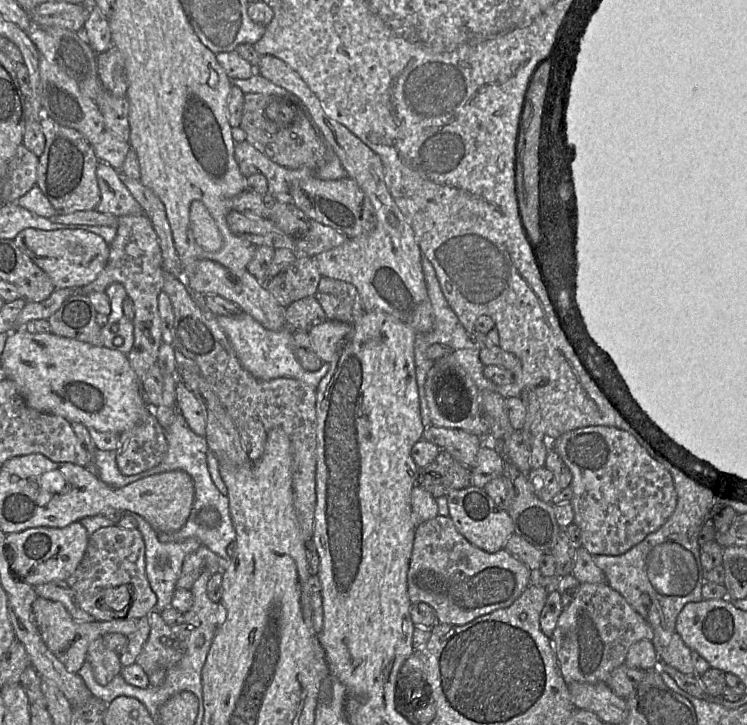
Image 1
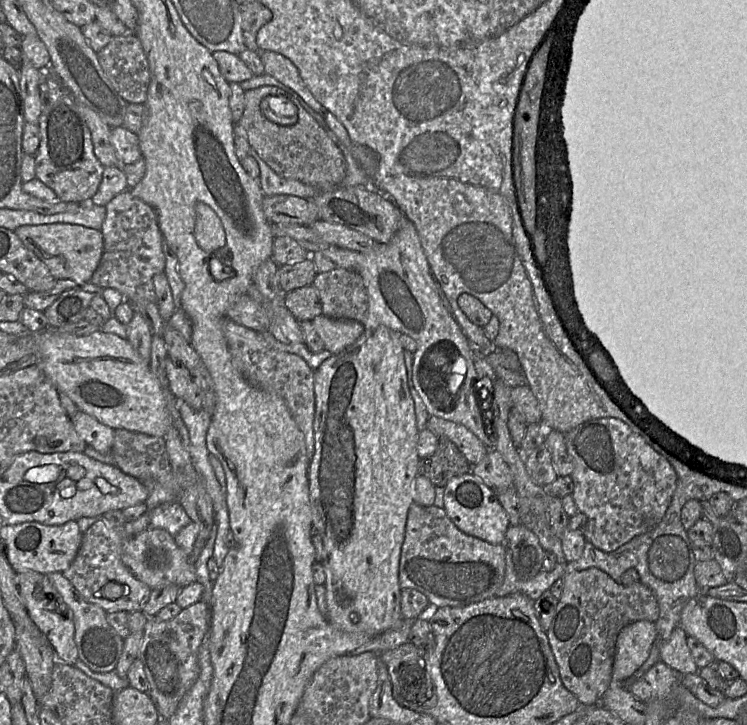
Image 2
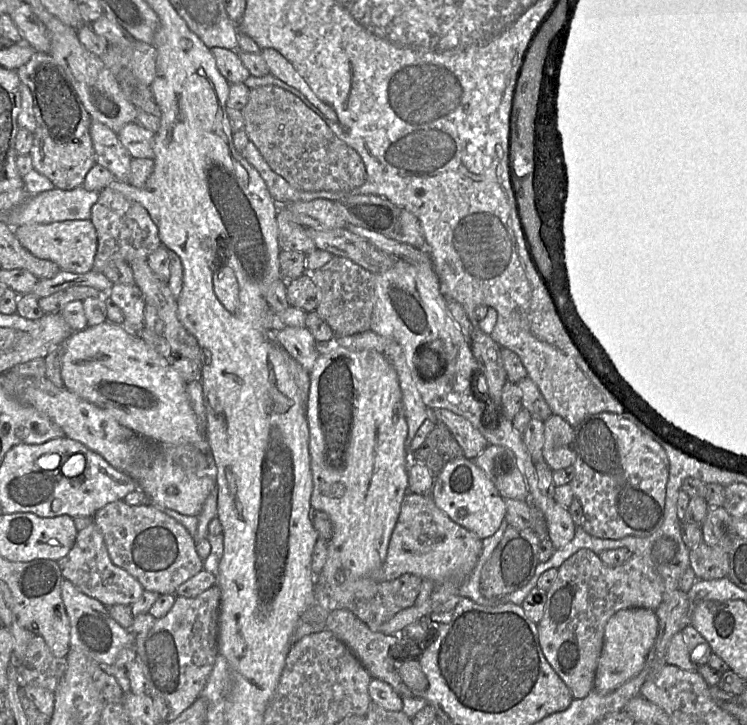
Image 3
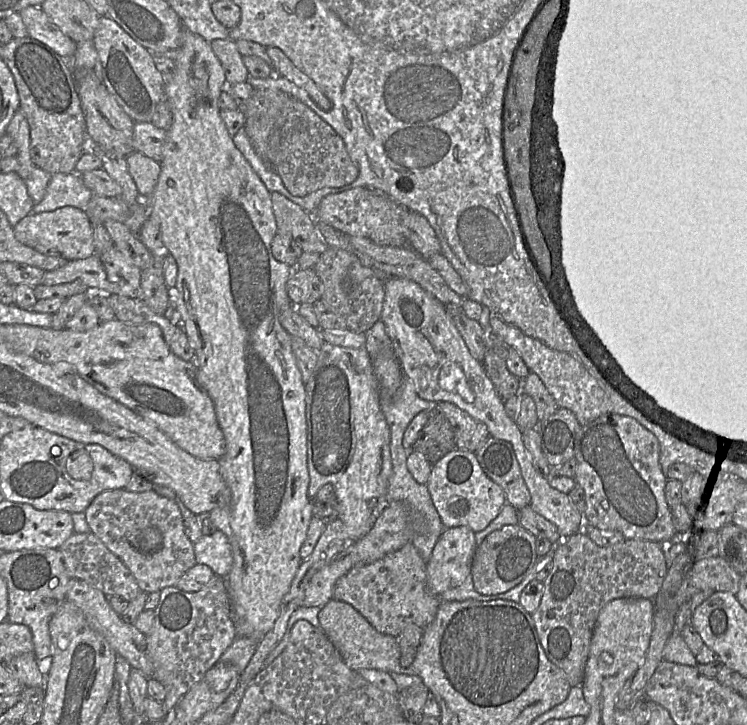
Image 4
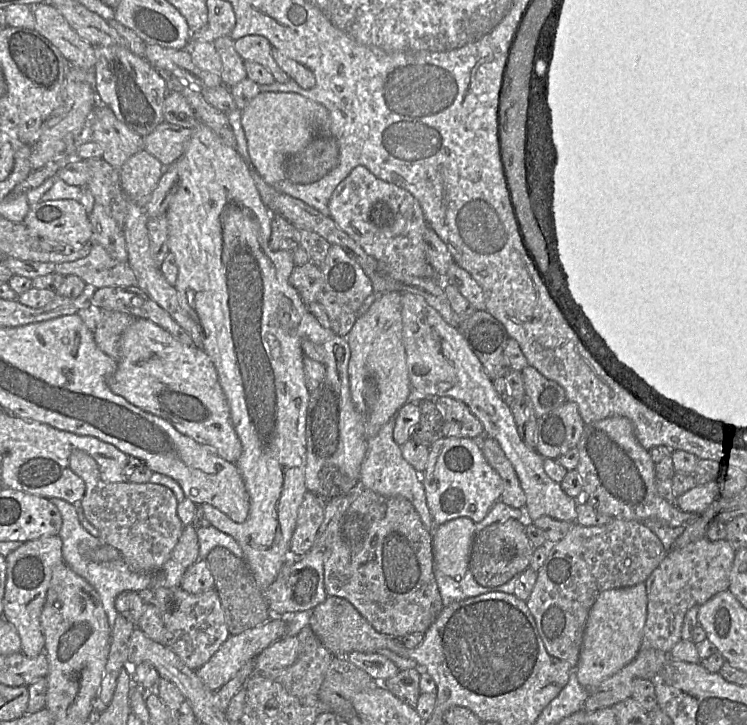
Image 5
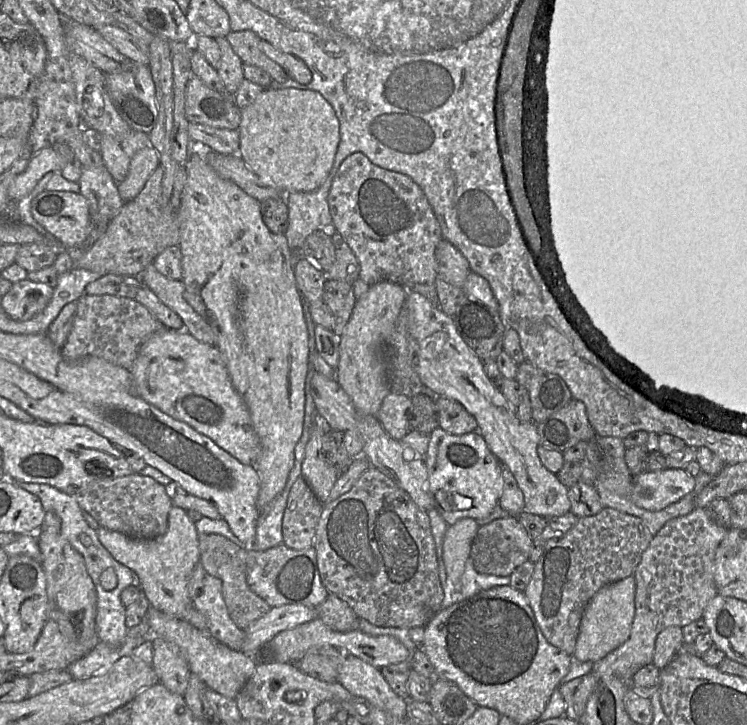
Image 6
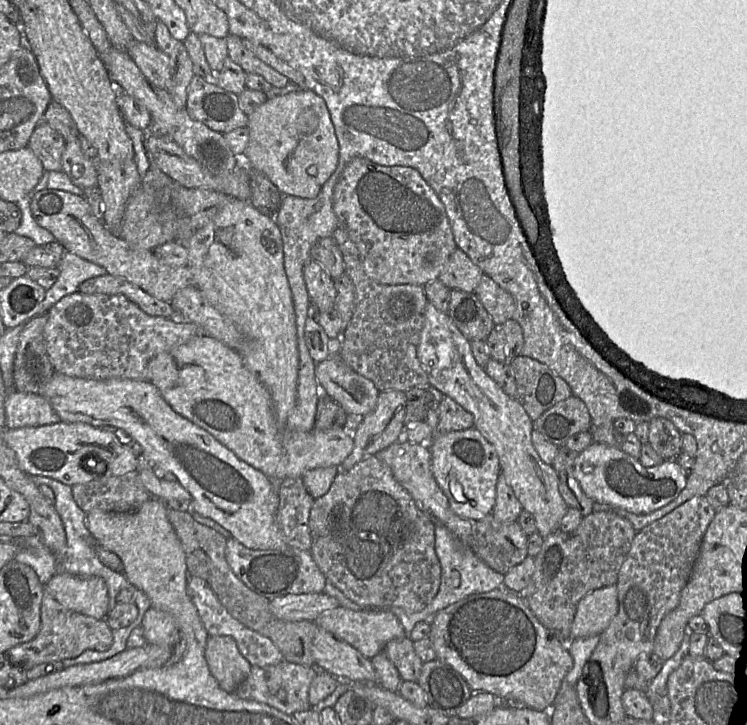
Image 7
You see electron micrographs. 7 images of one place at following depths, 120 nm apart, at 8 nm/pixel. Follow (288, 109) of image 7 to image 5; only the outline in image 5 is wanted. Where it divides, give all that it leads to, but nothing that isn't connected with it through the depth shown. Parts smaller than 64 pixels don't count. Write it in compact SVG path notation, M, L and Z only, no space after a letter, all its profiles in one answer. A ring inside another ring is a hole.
M260 92L242 110L241 122L251 161L270 185L287 179L288 158L303 150L315 137L331 136L331 119L327 108L293 92Z

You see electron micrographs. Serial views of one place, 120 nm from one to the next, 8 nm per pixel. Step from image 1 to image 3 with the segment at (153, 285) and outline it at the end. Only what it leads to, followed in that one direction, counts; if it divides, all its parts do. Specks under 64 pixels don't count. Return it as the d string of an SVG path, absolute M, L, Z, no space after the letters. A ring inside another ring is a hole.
M109 187L98 192L98 199L91 208L90 221L97 233L98 247L94 260L94 269L97 271L103 272L110 260L124 260L129 263L137 258L147 259L162 245L158 229L147 210Z

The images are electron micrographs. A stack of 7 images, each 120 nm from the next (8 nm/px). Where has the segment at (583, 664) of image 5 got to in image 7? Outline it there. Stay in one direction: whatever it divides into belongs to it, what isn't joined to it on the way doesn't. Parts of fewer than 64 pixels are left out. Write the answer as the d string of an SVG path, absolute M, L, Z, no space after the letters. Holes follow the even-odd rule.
M616 585L594 590L583 597L571 626L571 639L601 635L618 612Z

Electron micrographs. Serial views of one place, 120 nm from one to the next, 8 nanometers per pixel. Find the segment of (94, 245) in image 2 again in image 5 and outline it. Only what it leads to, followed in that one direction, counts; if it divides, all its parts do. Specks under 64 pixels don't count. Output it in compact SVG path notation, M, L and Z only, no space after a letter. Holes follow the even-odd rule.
M41 200L29 210L24 224L41 238L75 250L93 240L89 215L77 200Z

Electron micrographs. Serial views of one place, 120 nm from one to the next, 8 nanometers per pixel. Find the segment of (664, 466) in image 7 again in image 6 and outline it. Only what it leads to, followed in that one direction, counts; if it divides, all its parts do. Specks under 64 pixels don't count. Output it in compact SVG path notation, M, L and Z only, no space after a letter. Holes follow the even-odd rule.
M684 469L643 471L634 476L629 499L639 508L660 511L693 491L695 479Z

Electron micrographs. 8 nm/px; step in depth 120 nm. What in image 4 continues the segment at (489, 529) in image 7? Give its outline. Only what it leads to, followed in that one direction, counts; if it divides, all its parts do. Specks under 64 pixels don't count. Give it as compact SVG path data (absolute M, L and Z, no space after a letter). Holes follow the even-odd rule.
M519 524L491 532L475 550L471 567L474 589L482 595L494 595L521 583L531 573L538 558L535 541L536 537Z

